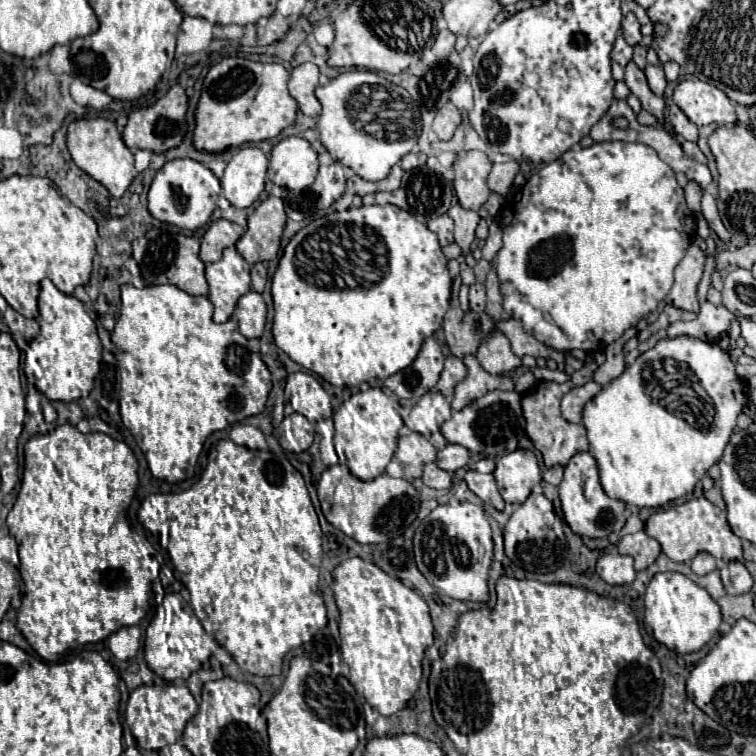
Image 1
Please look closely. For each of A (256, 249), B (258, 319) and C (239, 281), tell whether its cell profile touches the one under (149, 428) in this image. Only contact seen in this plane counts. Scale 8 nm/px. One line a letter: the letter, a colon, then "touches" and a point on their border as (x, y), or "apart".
A: apart
B: touches (240, 330)
C: touches (213, 311)

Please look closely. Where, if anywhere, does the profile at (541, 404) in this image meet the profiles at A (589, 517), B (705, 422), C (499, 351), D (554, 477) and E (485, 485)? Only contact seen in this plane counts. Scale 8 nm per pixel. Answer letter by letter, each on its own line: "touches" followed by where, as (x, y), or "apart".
A: touches (575, 454)
B: touches (587, 436)
C: apart
D: touches (556, 464)
E: apart

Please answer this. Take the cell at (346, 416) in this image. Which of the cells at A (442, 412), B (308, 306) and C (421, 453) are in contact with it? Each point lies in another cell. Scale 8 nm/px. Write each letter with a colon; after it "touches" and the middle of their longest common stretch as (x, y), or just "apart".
A: touches (409, 416)
B: touches (347, 386)
C: touches (397, 442)

